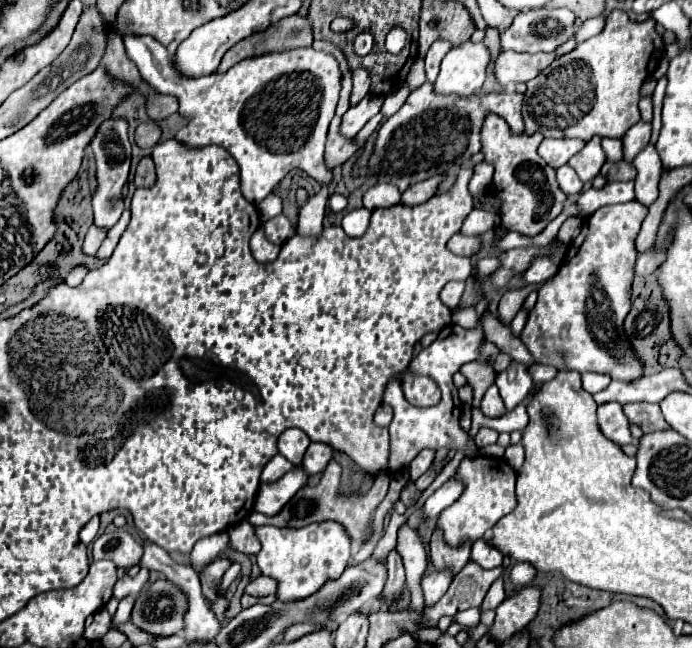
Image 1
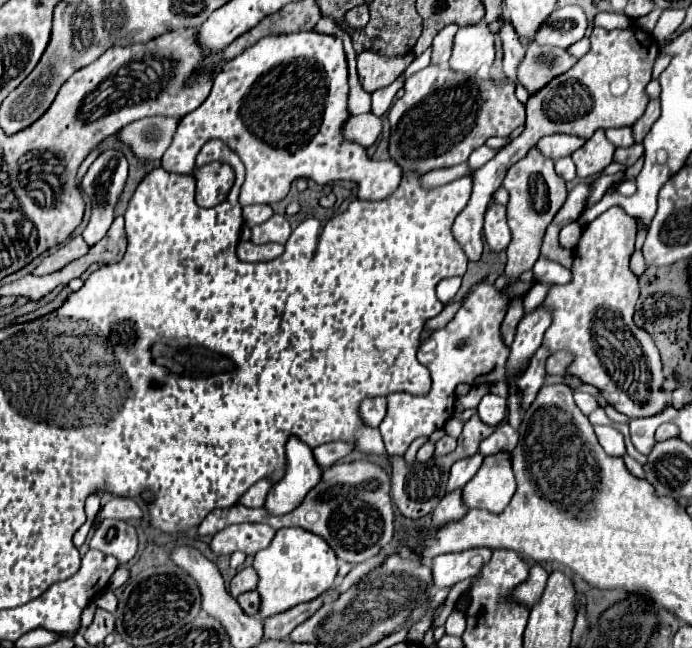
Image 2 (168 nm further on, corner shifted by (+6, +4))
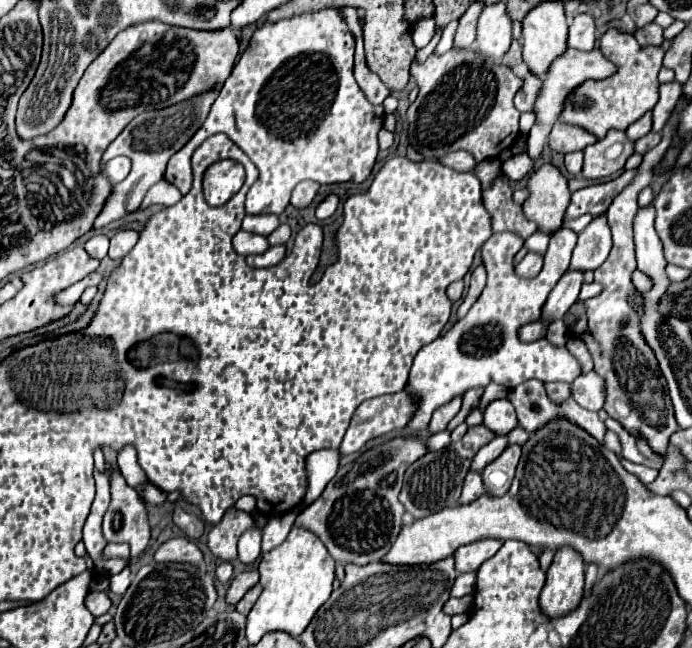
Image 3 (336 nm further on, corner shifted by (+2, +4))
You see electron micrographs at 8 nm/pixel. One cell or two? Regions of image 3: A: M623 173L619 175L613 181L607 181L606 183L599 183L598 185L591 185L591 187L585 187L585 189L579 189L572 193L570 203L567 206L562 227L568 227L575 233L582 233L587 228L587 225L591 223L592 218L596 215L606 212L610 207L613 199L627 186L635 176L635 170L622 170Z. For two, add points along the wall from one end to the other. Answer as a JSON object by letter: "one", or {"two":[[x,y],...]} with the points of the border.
{"A":{"two":[[592,217],[588,213],[584,213],[574,218],[564,218]]}}

